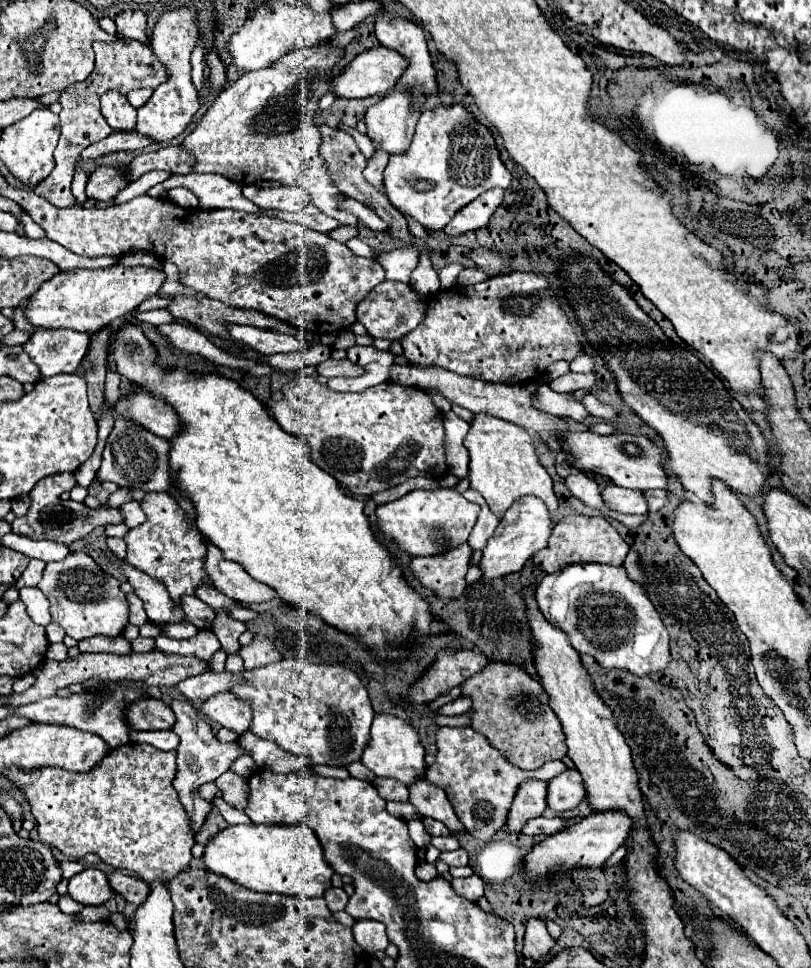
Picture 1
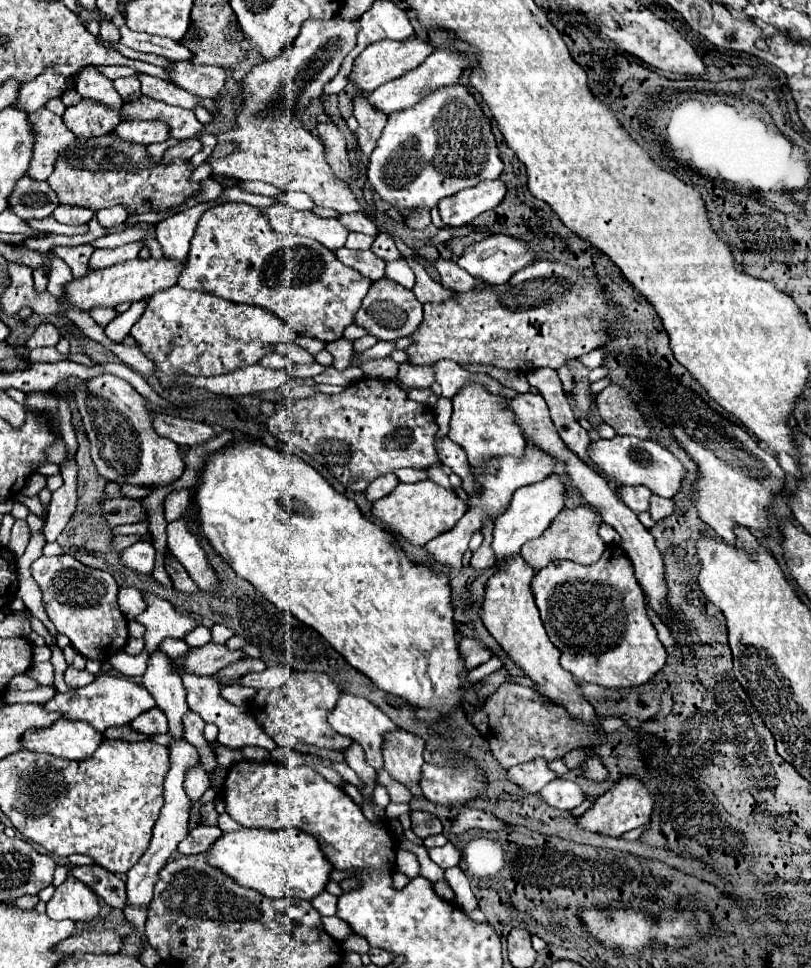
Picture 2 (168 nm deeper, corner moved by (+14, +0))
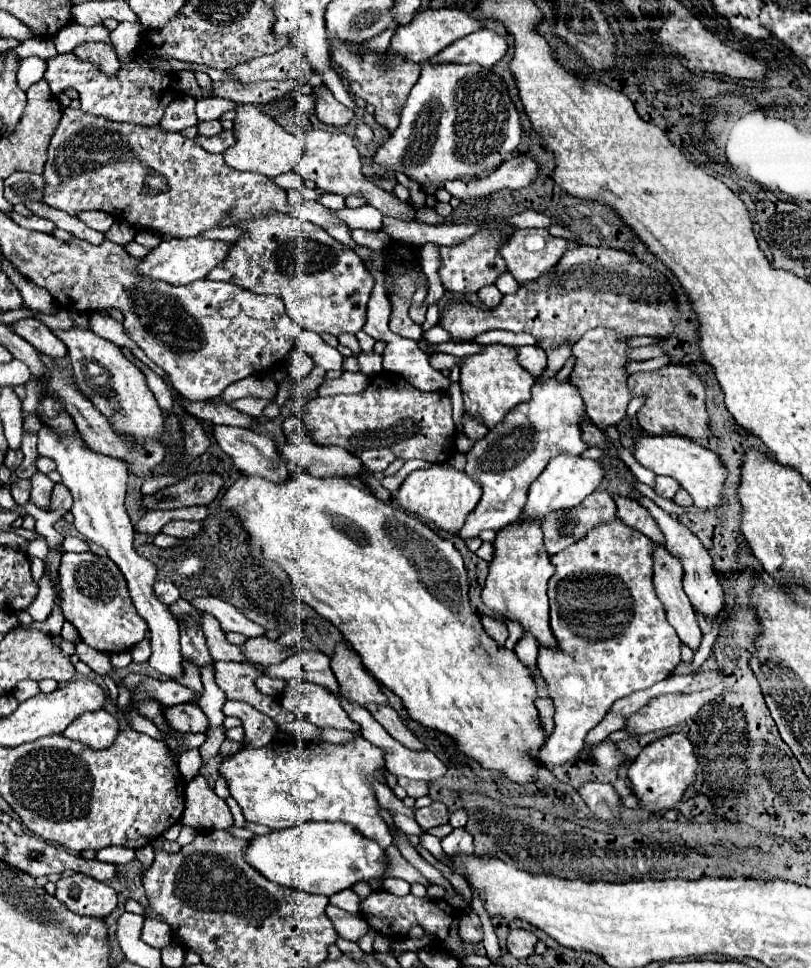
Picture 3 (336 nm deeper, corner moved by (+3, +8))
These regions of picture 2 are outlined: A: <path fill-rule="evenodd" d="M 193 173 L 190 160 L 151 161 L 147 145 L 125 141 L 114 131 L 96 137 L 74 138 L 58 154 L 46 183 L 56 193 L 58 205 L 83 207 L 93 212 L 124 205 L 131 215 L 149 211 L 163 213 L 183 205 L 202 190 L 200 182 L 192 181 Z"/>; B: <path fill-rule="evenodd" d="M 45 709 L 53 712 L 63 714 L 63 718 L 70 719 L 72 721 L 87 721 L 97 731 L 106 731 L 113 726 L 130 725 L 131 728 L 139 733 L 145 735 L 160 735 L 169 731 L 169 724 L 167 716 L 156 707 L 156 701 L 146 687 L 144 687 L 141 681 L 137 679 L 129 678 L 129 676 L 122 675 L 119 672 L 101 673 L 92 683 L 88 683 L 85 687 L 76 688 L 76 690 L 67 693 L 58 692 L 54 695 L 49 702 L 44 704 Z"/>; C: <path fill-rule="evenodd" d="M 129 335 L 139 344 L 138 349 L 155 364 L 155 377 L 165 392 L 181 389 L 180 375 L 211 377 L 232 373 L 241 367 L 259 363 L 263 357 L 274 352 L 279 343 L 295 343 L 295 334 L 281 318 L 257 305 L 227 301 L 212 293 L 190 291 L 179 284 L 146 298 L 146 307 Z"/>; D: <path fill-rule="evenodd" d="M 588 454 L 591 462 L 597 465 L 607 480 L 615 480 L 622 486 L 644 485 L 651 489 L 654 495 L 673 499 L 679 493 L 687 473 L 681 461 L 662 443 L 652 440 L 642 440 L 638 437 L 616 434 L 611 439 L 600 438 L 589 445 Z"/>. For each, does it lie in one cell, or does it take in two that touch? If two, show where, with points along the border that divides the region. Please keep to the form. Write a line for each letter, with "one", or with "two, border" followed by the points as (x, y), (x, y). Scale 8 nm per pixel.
A: one
B: two, border (155, 707), (141, 712), (128, 724)
C: one
D: one

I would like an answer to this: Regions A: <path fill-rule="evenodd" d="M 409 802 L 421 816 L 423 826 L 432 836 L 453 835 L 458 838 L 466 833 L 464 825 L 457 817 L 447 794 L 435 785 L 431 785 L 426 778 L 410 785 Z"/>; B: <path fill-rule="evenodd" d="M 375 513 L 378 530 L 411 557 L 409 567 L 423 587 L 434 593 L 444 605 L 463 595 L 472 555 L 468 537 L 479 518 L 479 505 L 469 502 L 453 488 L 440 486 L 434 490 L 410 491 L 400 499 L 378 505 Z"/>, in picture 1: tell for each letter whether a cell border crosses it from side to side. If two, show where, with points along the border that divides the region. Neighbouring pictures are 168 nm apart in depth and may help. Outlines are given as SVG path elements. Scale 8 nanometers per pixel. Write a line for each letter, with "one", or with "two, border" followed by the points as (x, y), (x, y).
A: two, border (421, 817), (427, 815), (431, 818), (436, 818), (446, 827), (450, 834)
B: two, border (467, 544), (463, 543), (458, 547), (437, 555), (411, 558)

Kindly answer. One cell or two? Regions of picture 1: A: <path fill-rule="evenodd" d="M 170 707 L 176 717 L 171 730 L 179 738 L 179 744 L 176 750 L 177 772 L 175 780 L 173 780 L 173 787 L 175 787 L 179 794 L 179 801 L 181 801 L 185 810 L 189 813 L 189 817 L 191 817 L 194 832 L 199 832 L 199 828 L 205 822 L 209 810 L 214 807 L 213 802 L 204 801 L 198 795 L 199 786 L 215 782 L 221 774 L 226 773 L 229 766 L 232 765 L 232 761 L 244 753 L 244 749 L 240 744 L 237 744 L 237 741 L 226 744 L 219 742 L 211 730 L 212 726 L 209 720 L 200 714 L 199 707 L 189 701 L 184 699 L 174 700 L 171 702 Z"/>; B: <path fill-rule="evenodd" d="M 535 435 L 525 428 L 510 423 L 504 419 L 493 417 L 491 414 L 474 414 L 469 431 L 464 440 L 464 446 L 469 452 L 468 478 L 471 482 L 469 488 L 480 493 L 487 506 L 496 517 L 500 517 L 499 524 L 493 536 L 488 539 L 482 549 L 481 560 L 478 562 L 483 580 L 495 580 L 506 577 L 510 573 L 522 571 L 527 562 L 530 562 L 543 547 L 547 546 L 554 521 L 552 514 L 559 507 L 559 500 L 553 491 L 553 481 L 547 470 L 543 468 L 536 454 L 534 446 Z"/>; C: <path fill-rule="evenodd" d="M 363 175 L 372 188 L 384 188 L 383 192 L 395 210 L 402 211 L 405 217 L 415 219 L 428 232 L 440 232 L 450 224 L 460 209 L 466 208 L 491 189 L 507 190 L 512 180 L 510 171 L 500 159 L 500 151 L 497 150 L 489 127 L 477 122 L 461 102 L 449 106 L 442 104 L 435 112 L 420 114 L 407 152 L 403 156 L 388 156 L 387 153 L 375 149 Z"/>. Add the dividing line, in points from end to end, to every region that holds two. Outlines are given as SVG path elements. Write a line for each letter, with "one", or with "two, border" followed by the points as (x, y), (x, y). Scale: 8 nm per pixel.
A: one
B: two, border (551, 514), (536, 496), (526, 495), (521, 496), (501, 518)
C: two, border (390, 156), (383, 171), (384, 187)

